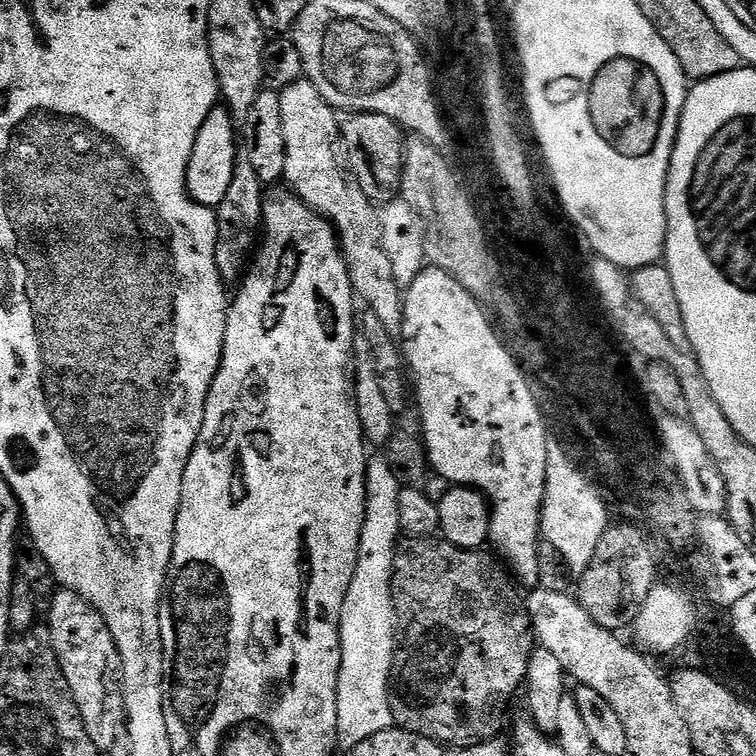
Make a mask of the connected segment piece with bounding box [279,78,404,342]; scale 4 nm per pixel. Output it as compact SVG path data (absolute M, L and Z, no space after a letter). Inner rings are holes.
M301 78L293 83L290 87L286 87L281 89L279 105L281 107L281 115L282 115L282 130L286 139L286 150L284 153L286 154L286 170L284 171L284 177L287 184L289 183L292 188L291 191L299 197L304 204L310 205L310 207L317 213L319 213L324 219L328 220L328 222L332 225L334 229L336 229L337 239L340 241L341 252L344 255L344 260L347 262L348 272L351 278L351 284L355 295L360 299L360 297L366 302L369 307L369 313L378 318L379 322L381 322L382 326L385 327L387 332L387 337L391 341L399 341L403 337L404 333L404 314L403 314L403 295L402 288L399 282L394 278L393 267L390 264L390 258L387 253L387 247L384 244L384 235L382 234L381 228L381 220L379 216L379 211L377 207L373 204L368 198L366 191L362 188L361 184L358 183L349 172L347 165L342 163L342 154L340 151L340 126L337 111L332 107L332 105L328 104L324 98L322 98L322 94L319 94L318 88L314 87L313 84L306 78Z

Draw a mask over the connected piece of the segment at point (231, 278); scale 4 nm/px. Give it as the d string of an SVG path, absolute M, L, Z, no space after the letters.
M243 154L237 155L234 178L230 178L230 190L226 190L226 198L222 198L222 202L214 210L218 226L216 261L218 274L225 285L239 285L249 271L254 249L261 239L264 227L266 203L264 192L266 192L266 186L258 178L258 174L254 174L254 166L250 166L250 158Z

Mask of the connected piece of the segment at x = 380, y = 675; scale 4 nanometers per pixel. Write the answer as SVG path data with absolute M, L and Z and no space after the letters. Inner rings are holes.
M373 455L366 470L366 514L358 546L358 566L354 582L346 590L340 619L342 666L338 674L338 730L336 735L345 749L366 742L374 734L393 727L392 707L388 701L392 660L398 647L396 607L392 601L392 571L396 545L401 539L398 518L400 483L388 464L387 455Z

